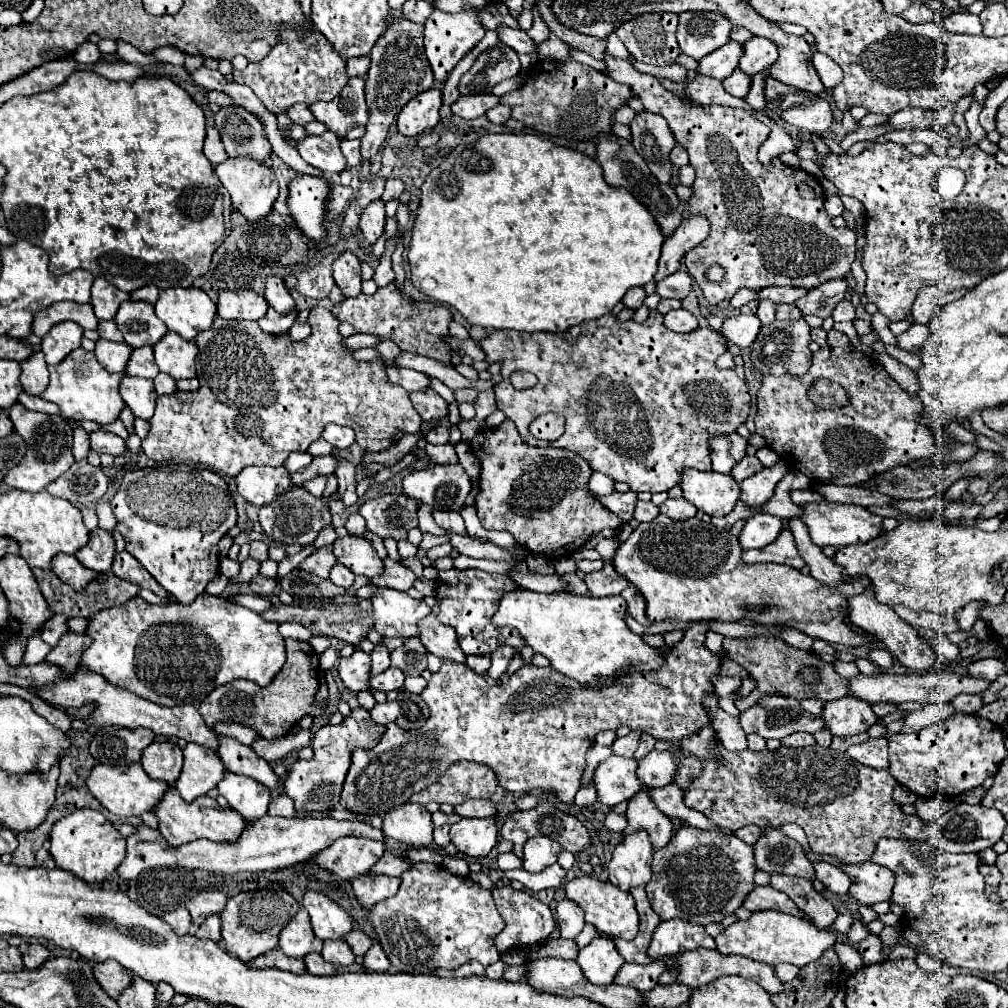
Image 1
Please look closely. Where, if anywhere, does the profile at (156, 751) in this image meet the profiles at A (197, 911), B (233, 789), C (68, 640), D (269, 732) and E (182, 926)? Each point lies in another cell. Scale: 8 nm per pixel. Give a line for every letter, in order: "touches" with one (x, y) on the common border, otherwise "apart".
A: apart
B: apart
C: apart
D: apart
E: apart

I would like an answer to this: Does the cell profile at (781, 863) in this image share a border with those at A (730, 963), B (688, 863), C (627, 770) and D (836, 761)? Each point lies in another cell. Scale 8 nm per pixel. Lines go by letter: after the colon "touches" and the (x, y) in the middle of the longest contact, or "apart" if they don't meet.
A: apart
B: touches (754, 857)
C: apart
D: touches (770, 825)

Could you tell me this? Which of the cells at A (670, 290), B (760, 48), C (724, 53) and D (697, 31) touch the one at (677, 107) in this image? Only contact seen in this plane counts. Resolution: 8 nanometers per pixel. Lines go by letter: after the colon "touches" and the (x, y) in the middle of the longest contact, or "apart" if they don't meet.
A: touches (690, 276)
B: apart
C: apart
D: apart

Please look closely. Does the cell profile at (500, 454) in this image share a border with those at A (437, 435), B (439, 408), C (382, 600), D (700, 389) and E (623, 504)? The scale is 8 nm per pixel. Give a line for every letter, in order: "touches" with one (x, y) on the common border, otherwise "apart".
A: apart
B: apart
C: apart
D: touches (549, 445)
E: touches (611, 511)

